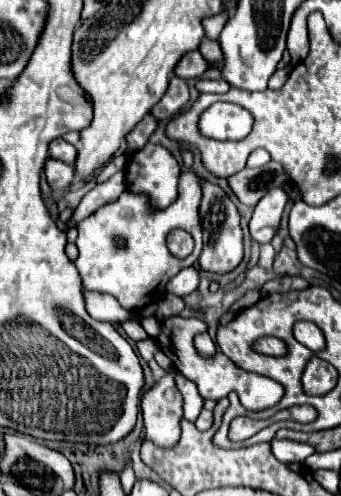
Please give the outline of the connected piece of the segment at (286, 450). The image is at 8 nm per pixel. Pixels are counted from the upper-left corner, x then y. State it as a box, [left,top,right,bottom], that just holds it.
[270,438,316,464]

